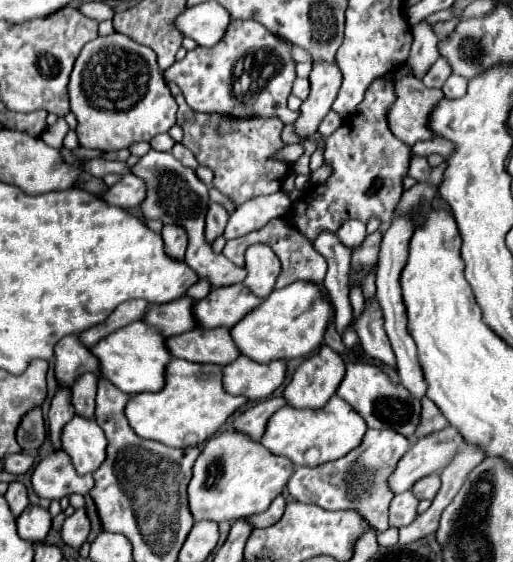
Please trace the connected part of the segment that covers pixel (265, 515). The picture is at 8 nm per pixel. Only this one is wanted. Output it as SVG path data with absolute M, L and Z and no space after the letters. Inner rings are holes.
M277 496L265 512L261 512L261 514L257 514L257 516L251 516L249 520L251 520L251 524L255 524L255 528L273 526L275 522L281 520L281 516L283 516L283 512L285 512L285 506L287 506L285 498L283 498L283 496Z

